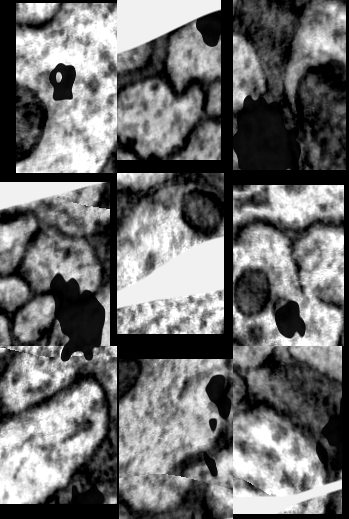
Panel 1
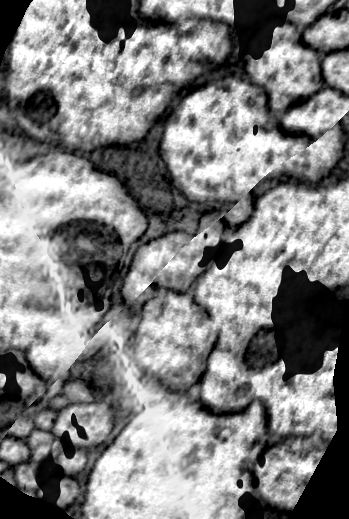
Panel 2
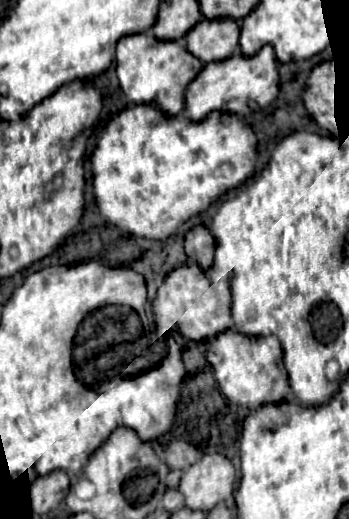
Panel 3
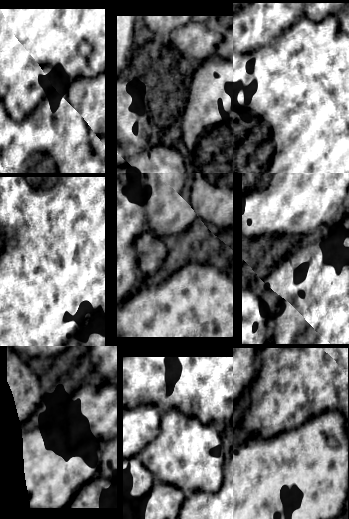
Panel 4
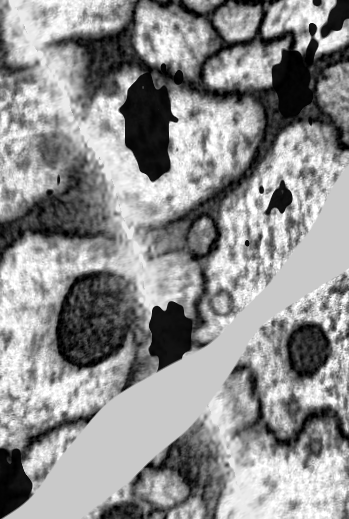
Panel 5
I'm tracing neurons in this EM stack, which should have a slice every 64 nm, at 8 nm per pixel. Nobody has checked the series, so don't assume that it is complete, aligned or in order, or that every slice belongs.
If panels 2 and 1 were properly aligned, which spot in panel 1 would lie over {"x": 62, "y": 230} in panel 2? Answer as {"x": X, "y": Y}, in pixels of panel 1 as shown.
{"x": 33, "y": 142}

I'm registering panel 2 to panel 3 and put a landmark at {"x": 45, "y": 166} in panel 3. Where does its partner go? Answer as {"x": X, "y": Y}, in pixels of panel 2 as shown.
{"x": 135, "y": 73}

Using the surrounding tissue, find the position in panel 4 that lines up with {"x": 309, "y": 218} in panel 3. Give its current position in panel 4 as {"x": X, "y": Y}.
{"x": 47, "y": 270}

